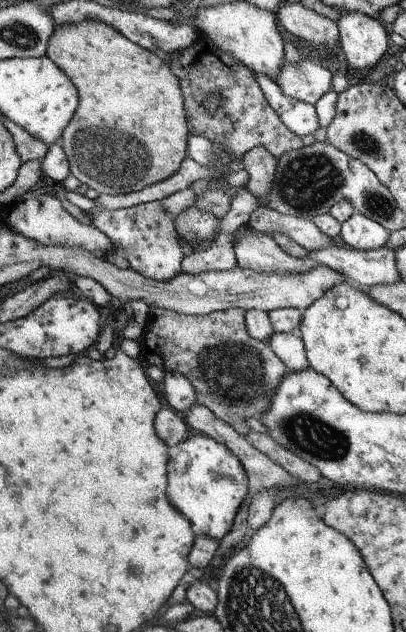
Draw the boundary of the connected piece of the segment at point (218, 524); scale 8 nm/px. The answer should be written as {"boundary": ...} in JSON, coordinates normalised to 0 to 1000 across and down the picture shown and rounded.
{"boundary":[[[475,688],[416,709],[411,786],[466,821],[483,843],[544,858],[569,840],[576,815],[611,782],[611,752],[571,714],[510,690]]]}

